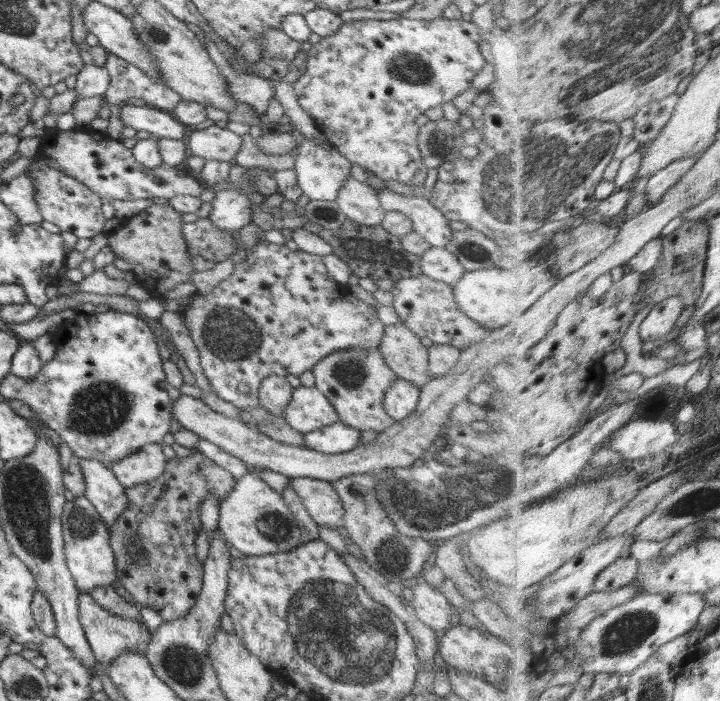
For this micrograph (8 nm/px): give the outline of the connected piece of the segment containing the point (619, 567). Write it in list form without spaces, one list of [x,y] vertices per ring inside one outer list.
[[[631,555],[622,557],[602,571],[594,584],[595,592],[618,591],[634,583],[640,572],[640,562]]]

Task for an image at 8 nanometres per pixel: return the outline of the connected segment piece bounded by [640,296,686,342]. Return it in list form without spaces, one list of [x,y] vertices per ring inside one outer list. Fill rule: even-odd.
[[[677,296],[676,298],[667,298],[660,302],[651,310],[648,318],[640,326],[644,342],[650,340],[664,340],[676,326],[678,318],[682,316],[686,308],[686,298]]]

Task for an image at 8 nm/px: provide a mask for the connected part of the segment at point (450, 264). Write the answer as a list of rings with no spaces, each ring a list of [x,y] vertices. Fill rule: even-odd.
[[[431,247],[421,255],[420,260],[424,275],[452,287],[458,283],[465,271],[456,257],[448,253],[445,248]]]

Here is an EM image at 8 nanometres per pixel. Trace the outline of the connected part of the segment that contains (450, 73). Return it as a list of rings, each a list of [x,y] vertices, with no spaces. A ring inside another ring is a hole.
[[[438,17],[435,20],[414,20],[414,18],[394,18],[391,20],[358,20],[343,22],[340,28],[331,35],[322,37],[321,40],[312,45],[307,52],[306,71],[299,79],[293,82],[292,86],[298,105],[306,112],[315,123],[316,129],[324,136],[325,140],[337,150],[339,154],[353,165],[357,164],[362,169],[372,171],[381,180],[391,179],[402,184],[410,183],[417,171],[423,167],[422,155],[418,149],[417,137],[419,126],[415,120],[427,110],[441,107],[445,103],[454,101],[456,96],[471,88],[472,79],[485,65],[485,59],[479,51],[479,45],[483,37],[483,30],[488,23],[487,19],[479,18],[475,21],[460,19],[447,19]]]

